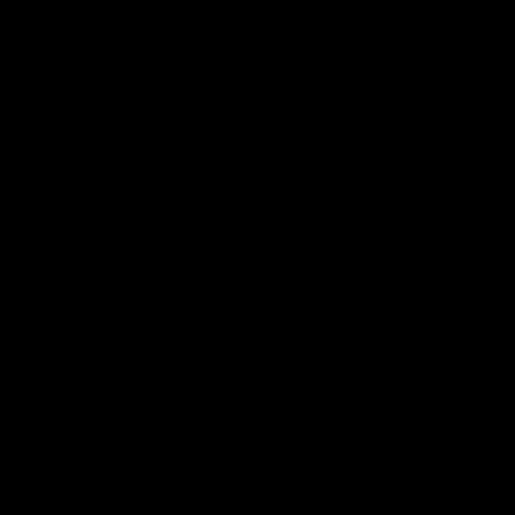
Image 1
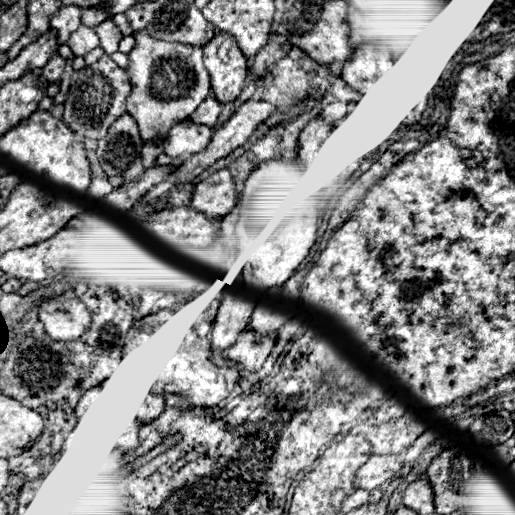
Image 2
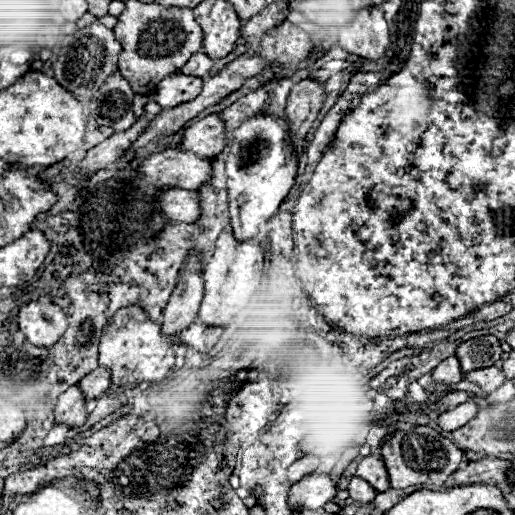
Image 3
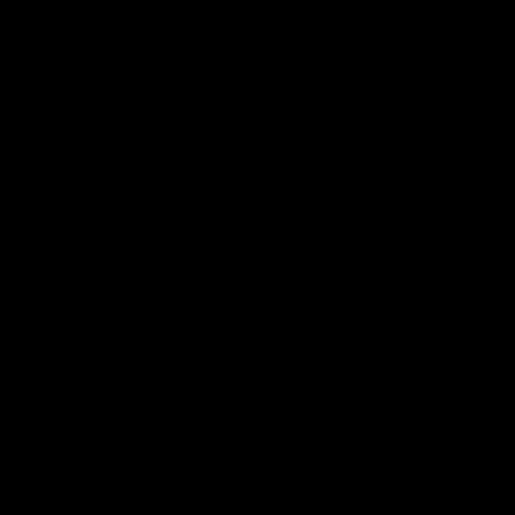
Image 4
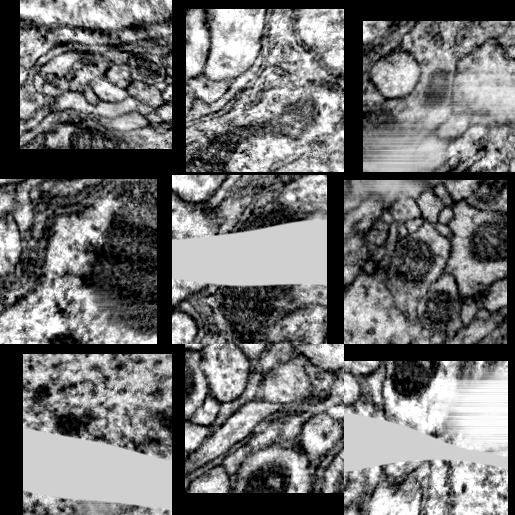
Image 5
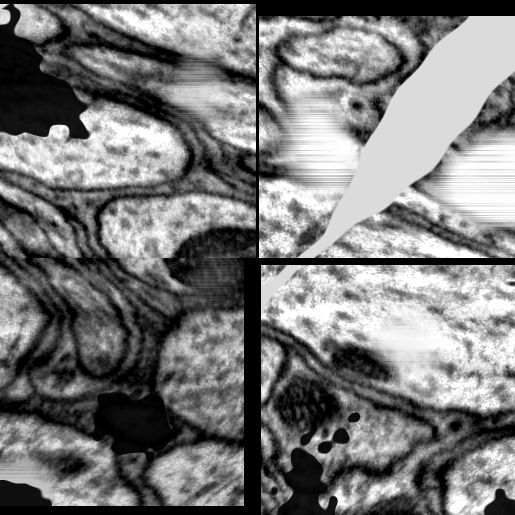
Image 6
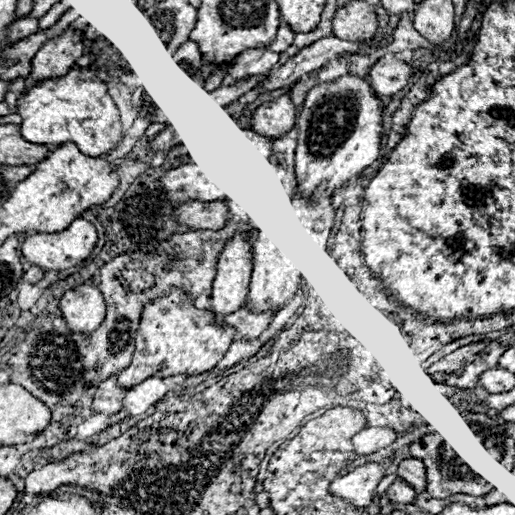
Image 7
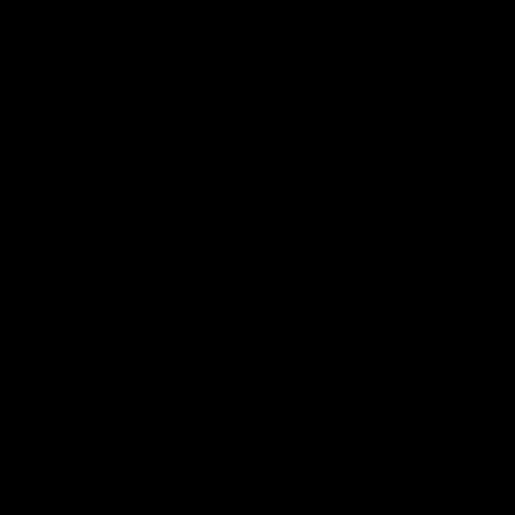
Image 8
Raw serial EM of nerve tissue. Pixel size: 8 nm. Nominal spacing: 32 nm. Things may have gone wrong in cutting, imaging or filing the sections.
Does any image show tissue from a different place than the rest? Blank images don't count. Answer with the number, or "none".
6

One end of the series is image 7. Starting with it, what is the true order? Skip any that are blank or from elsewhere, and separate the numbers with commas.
7, 5, 2, 3

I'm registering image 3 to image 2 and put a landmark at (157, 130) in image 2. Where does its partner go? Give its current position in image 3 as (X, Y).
(147, 82)

